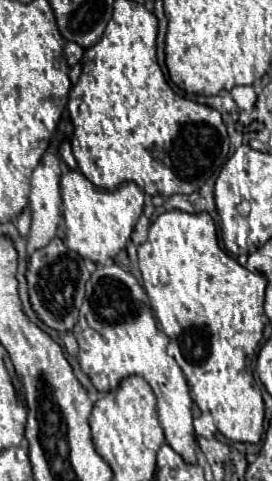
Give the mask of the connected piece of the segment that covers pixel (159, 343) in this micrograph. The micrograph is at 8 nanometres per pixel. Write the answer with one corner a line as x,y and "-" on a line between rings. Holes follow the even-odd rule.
97,267
97,271
91,275
87,283
85,303
82,304
79,323
73,329
73,335
79,343
81,371
91,379
91,383
95,385
99,393
115,391
119,383
131,375
141,375
151,385
157,397
159,417
163,417
163,421
159,423
165,431
167,445
171,445
171,449
179,453
185,459
185,463
197,465
197,455
195,455
197,435
193,427
193,399
189,395
189,387
183,377
183,371
179,371
179,365
167,355
167,345
171,339
165,333
161,333
157,319
153,317
153,311
149,307
149,299
145,291
141,291
141,285
137,283
137,279
123,269
-
109,289
117,289
117,291
113,291
111,295
-
115,301
121,301
123,305
119,311
111,307
111,303
-
131,303
135,303
135,311
131,311
-
111,313
119,317
111,319
109,317

